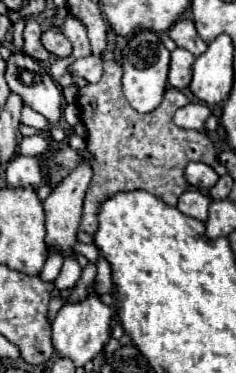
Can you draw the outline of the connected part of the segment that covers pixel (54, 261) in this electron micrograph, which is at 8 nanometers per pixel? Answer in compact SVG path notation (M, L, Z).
M50 246L48 248L48 260L40 272L42 280L54 280L58 274L60 274L60 268L62 268L62 262L64 262L64 256L62 252L56 248L56 246Z

